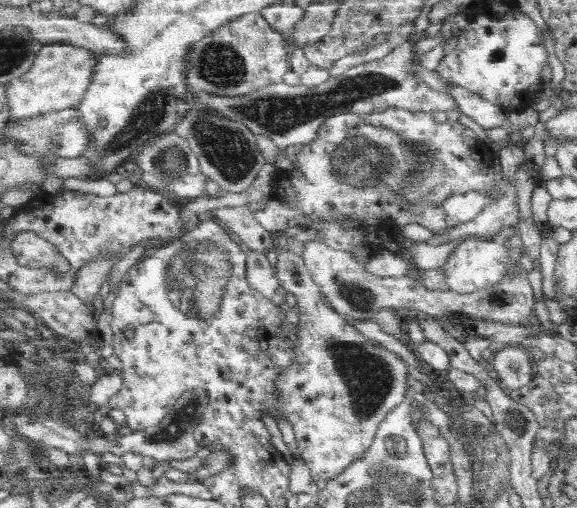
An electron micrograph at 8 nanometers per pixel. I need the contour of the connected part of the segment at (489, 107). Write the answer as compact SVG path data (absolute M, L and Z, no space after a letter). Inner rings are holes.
M449 85L452 97L461 108L461 112L479 123L483 129L499 128L507 120L507 114L499 105L483 100L477 94L473 94L463 88Z

